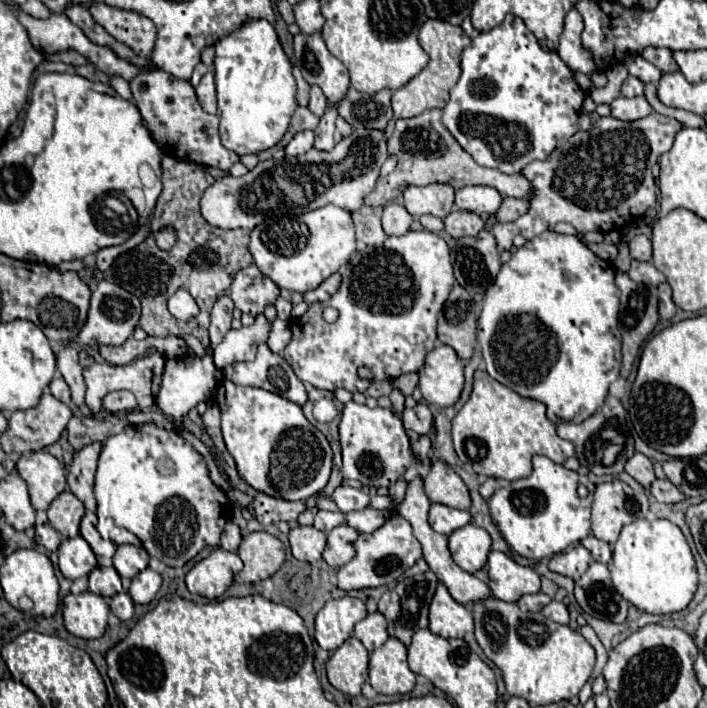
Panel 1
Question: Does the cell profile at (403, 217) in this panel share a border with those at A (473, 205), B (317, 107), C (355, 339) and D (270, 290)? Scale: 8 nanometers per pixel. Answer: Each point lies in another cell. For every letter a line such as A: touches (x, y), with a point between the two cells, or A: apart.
A: apart
B: apart
C: touches (399, 235)
D: apart

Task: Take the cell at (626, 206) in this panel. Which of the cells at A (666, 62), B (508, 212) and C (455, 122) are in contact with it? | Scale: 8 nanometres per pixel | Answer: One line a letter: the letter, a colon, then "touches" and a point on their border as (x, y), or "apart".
A: apart
B: touches (514, 219)
C: touches (551, 152)

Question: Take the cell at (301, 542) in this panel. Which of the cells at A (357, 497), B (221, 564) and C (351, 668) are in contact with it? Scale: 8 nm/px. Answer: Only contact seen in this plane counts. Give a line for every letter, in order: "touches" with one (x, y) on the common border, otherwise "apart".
A: apart
B: apart
C: apart

